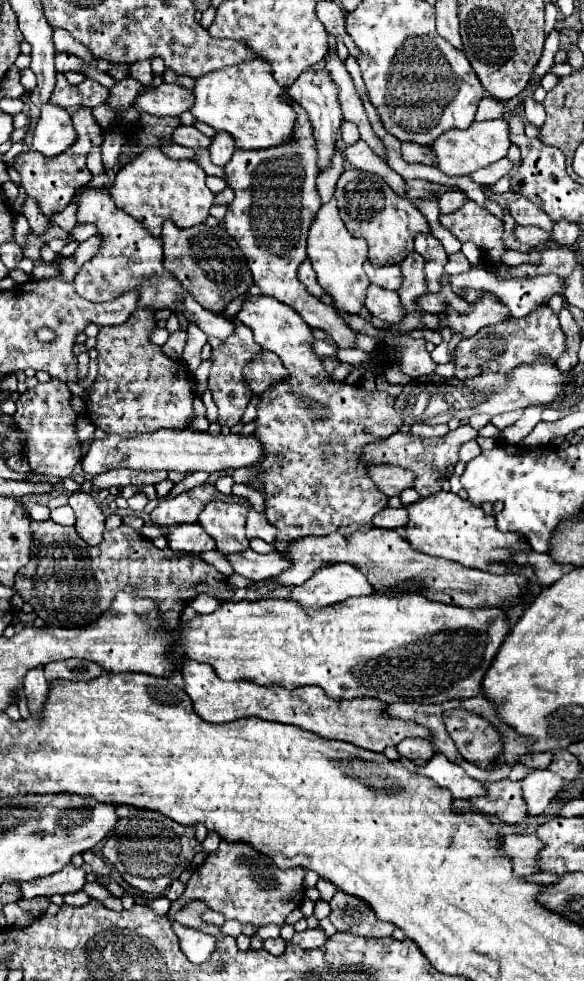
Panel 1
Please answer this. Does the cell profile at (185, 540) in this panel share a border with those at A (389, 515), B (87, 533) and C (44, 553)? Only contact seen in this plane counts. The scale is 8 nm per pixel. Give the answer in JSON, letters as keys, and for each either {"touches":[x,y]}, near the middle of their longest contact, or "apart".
{"A":"apart","B":"apart","C":{"touches":[181,552]}}

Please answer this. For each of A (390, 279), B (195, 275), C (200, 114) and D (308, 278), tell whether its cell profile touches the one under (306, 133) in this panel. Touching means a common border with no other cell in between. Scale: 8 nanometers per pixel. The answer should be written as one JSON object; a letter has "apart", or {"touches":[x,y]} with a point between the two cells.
{"A":"apart","B":{"touches":[240,250]},"C":{"touches":[281,142]},"D":{"touches":[302,282]}}

